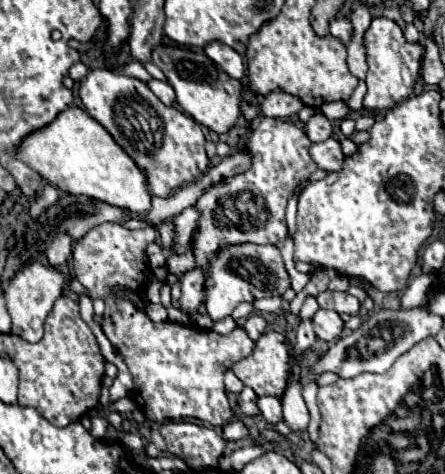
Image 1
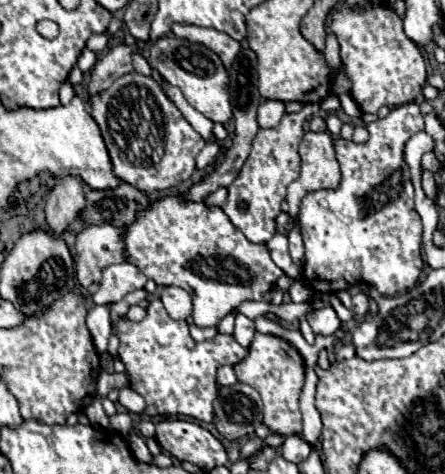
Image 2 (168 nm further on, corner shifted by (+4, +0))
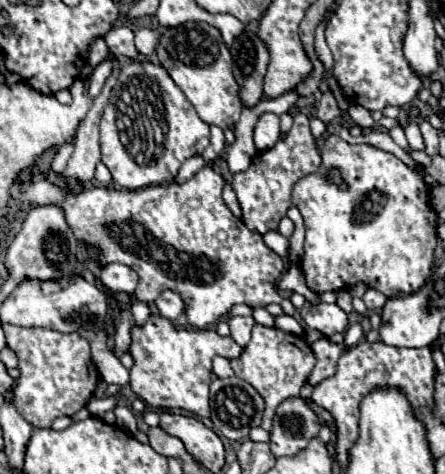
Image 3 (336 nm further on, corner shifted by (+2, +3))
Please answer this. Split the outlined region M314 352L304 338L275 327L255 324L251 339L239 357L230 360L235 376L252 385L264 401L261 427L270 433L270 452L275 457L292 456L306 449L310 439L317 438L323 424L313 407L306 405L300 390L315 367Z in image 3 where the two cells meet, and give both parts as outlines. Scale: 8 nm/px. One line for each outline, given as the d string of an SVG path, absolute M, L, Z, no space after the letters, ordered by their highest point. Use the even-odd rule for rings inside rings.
M254 325L250 342L244 346L241 355L230 360L230 363L235 376L252 385L264 401L262 429L271 431L271 418L282 401L299 397L300 390L315 367L315 361L311 346L301 336L285 333L275 327Z
M289 397L282 401L275 409L275 414L271 418L271 431L269 447L270 452L275 457L292 456L299 451L306 449L310 439L317 438L319 431L323 429L323 424L318 419L313 407L306 405L302 397Z

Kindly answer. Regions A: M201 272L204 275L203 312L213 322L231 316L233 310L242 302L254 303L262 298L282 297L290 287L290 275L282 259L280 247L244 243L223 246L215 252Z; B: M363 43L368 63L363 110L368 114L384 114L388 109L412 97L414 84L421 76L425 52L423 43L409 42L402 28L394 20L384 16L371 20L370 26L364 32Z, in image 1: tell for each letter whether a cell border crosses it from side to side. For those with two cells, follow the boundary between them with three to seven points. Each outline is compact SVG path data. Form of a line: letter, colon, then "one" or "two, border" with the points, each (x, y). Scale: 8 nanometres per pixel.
A: one
B: one

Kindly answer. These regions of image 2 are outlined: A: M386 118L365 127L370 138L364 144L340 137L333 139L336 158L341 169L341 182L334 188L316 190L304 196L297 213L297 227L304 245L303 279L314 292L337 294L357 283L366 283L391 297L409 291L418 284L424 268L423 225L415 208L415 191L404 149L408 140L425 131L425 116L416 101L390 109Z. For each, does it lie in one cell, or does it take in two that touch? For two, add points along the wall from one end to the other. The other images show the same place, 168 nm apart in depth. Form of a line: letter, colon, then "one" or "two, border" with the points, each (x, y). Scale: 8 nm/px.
A: one

